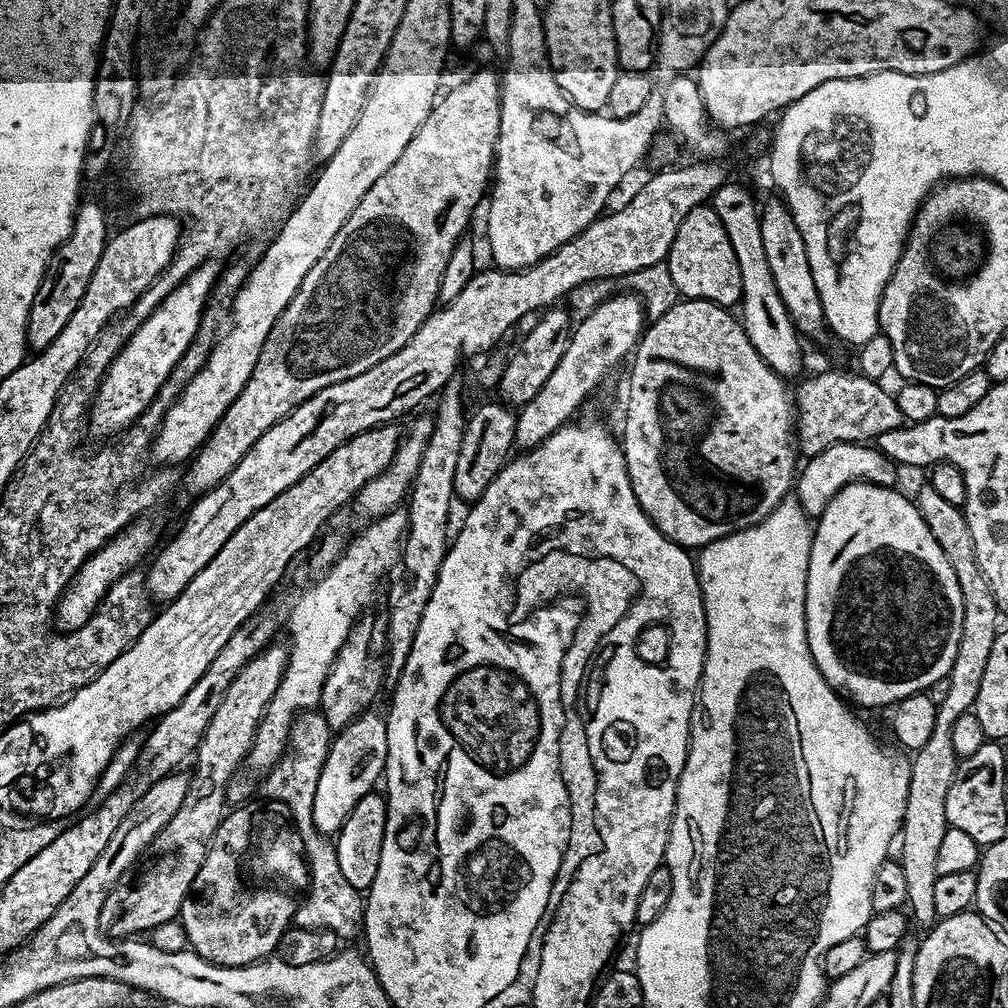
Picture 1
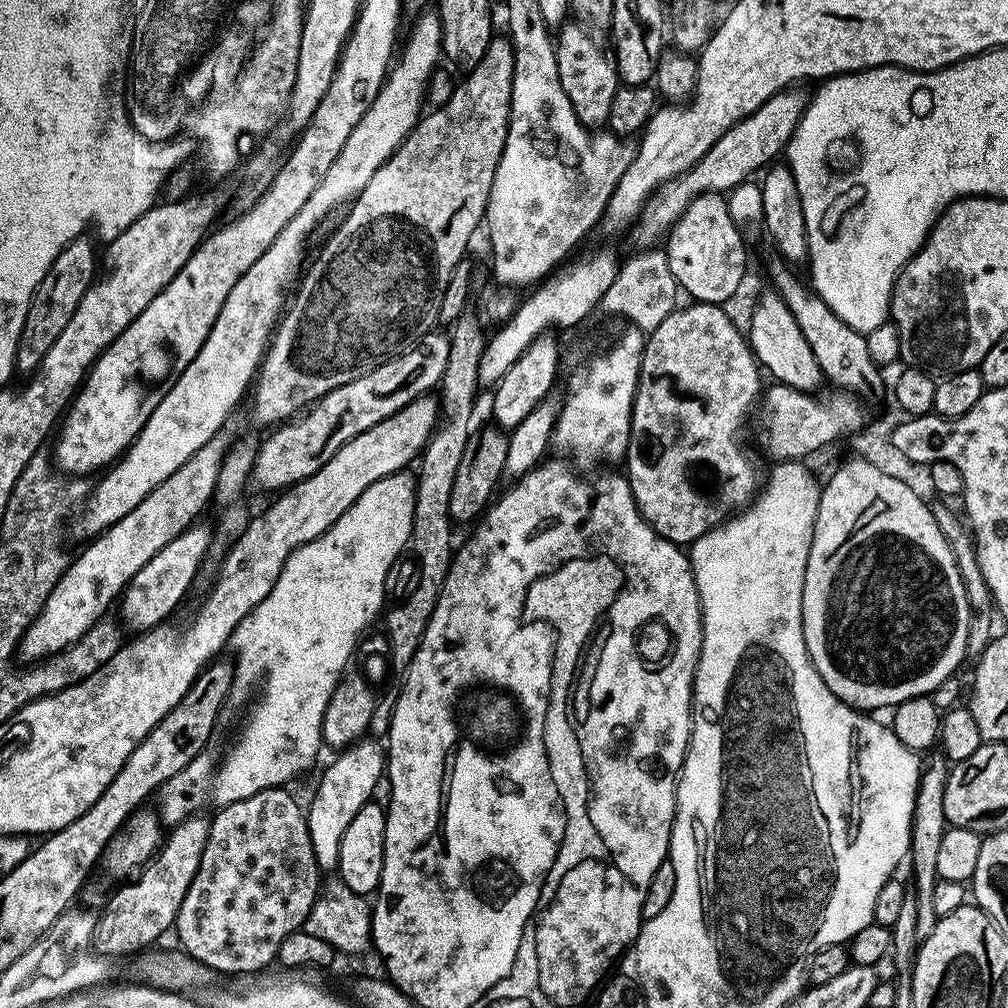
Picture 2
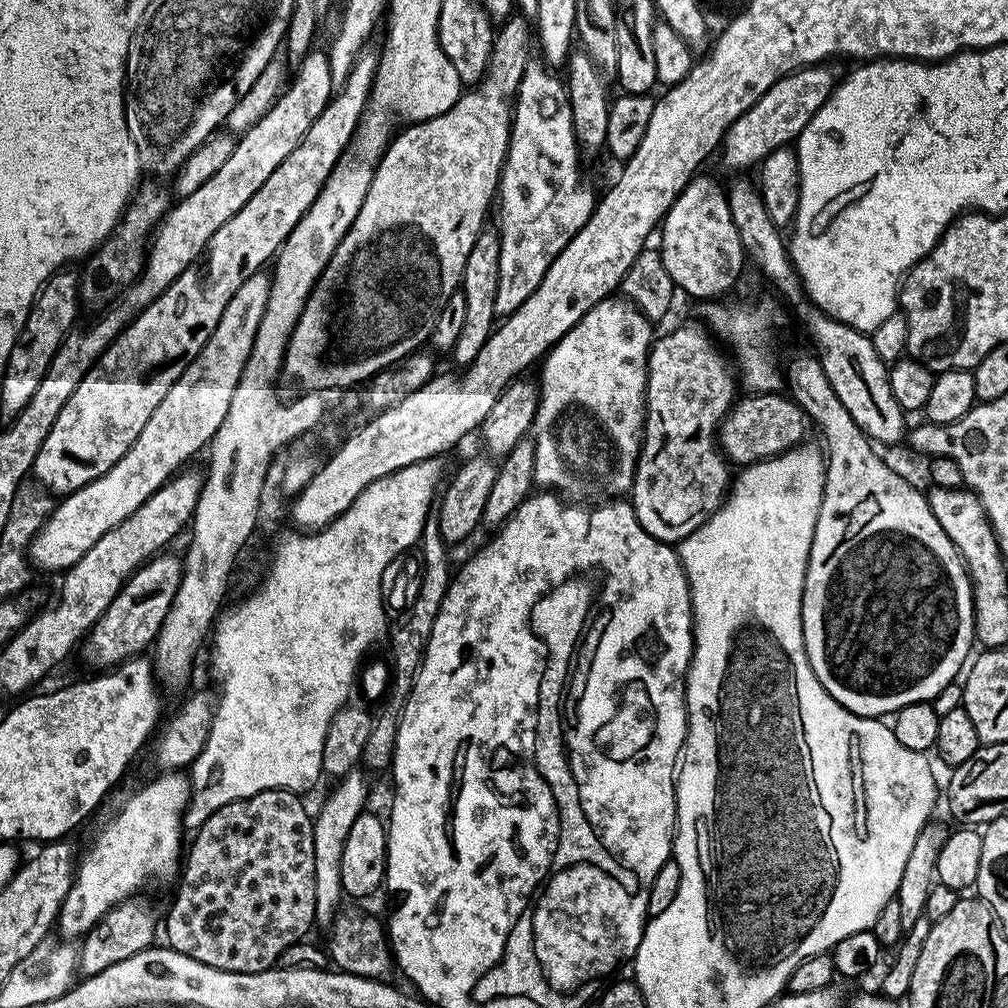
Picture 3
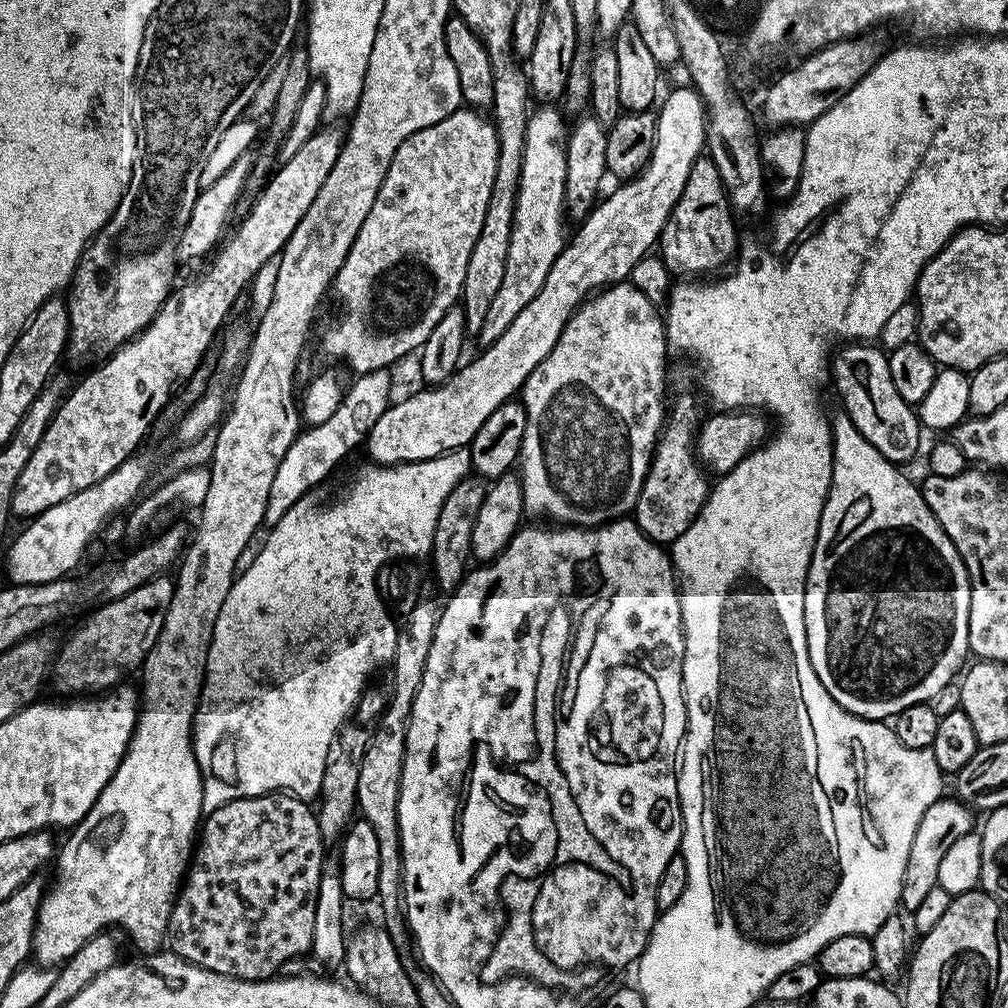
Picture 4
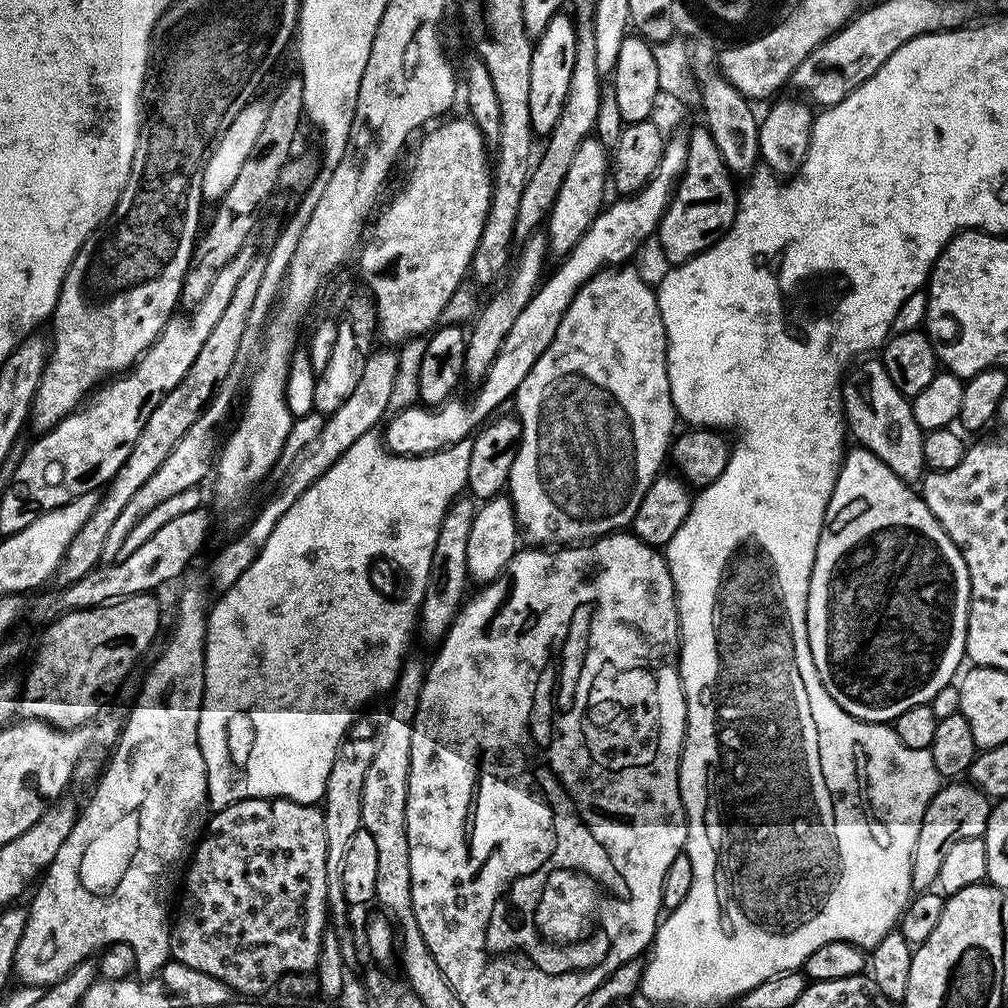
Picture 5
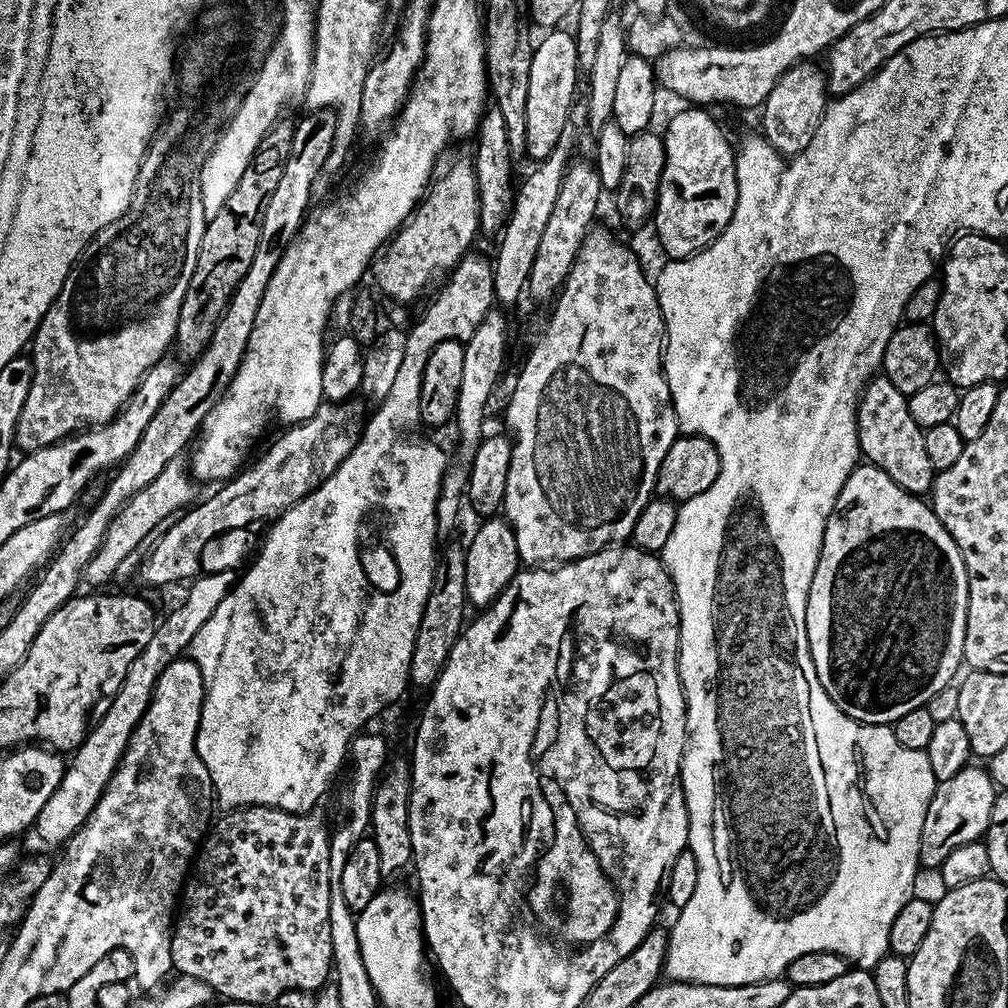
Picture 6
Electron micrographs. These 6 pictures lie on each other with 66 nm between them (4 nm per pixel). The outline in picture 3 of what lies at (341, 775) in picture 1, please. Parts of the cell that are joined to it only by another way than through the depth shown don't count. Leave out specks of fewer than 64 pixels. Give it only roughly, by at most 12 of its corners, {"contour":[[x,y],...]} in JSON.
{"contour":[[353,770],[314,816],[316,924],[342,904],[342,850],[365,811],[368,784]]}

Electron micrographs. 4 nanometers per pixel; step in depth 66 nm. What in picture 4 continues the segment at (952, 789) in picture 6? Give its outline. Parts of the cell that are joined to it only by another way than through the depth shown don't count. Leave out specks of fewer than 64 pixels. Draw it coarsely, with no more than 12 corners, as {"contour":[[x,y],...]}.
{"contour":[[941,798],[922,814],[900,904],[914,910],[938,885],[938,862],[973,831],[973,809]]}

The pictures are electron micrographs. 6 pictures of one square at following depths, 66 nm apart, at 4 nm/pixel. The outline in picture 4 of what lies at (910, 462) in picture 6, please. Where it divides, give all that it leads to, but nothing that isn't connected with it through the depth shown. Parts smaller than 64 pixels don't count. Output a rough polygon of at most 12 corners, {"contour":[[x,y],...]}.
{"contour":[[852,342],[832,360],[842,411],[900,466],[922,425],[879,347]]}

